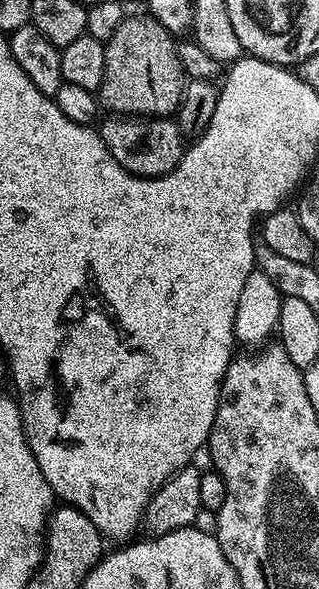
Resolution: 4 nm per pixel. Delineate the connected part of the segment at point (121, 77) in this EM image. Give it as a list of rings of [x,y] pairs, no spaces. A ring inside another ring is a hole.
[[[127,16],[116,27],[116,31],[105,42],[106,58],[104,59],[104,77],[102,86],[96,91],[96,96],[103,110],[111,109],[114,113],[127,113],[130,119],[166,119],[177,114],[182,104],[182,89],[186,86],[187,76],[182,72],[182,58],[179,46],[174,45],[175,38],[156,18]]]

